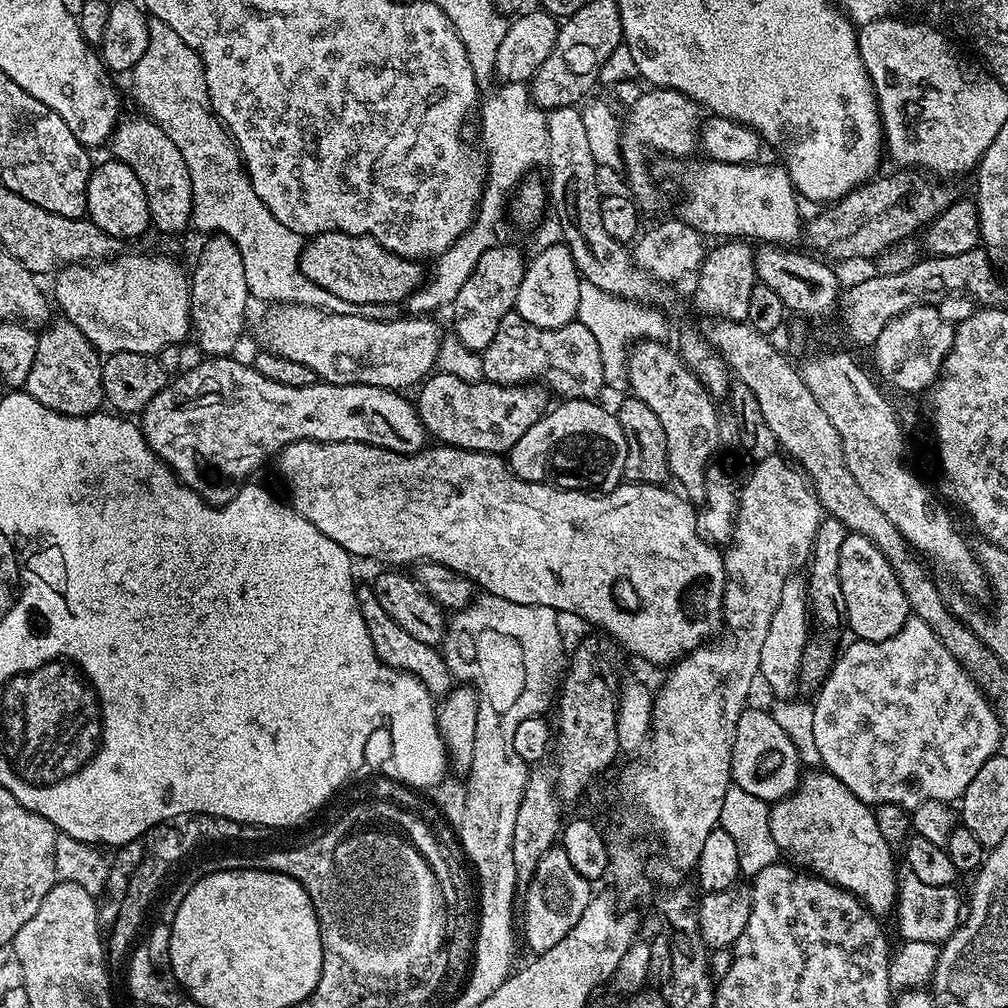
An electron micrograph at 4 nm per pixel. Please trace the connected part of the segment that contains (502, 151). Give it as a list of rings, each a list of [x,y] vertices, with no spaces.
[[[501,83],[499,85],[500,89],[497,92],[492,92],[489,94],[488,97],[483,97],[482,103],[479,105],[478,108],[478,116],[480,112],[480,132],[484,135],[484,152],[483,155],[486,157],[486,179],[484,181],[484,192],[480,195],[480,206],[476,214],[476,219],[472,221],[472,225],[468,227],[468,231],[461,234],[460,237],[454,243],[449,246],[449,248],[444,251],[435,261],[436,264],[436,273],[429,275],[427,279],[425,279],[424,283],[420,285],[419,288],[416,289],[415,292],[412,293],[411,296],[408,297],[406,301],[406,307],[409,309],[407,310],[409,313],[412,314],[432,314],[432,311],[435,308],[444,308],[447,309],[452,303],[455,302],[455,298],[458,295],[458,290],[461,290],[463,283],[466,282],[468,278],[470,278],[471,272],[475,268],[475,264],[478,262],[479,258],[482,257],[482,254],[485,254],[488,248],[491,248],[492,245],[497,243],[498,238],[496,238],[496,227],[500,224],[500,219],[505,218],[506,216],[506,209],[509,207],[509,201],[512,199],[514,193],[518,188],[520,188],[522,181],[524,179],[523,176],[527,174],[528,171],[531,170],[535,164],[543,165],[548,158],[548,135],[546,134],[546,122],[548,121],[548,117],[546,115],[545,109],[536,107],[535,104],[532,103],[532,93],[530,91],[529,85],[527,83],[522,84],[505,84]]]

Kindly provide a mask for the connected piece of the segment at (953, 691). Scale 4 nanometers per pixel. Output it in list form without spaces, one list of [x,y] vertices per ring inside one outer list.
[[[909,615],[908,621],[902,628],[882,642],[853,639],[851,643],[852,645],[844,653],[841,651],[835,657],[830,671],[816,692],[820,693],[817,694],[816,700],[814,699],[812,704],[814,710],[814,746],[818,760],[824,763],[821,765],[832,775],[837,776],[863,804],[869,806],[897,804],[911,810],[927,800],[959,801],[960,795],[966,790],[966,786],[970,786],[970,782],[974,779],[974,774],[978,774],[978,770],[982,770],[983,763],[1001,751],[1000,731],[1002,731],[1002,725],[1000,717],[993,711],[992,705],[985,699],[984,693],[976,687],[976,683],[964,671],[964,667],[953,658],[950,650],[946,650],[946,646],[942,646],[942,642],[936,637],[934,630],[930,630],[930,626],[926,626],[926,622],[922,622],[922,618],[917,616]]]

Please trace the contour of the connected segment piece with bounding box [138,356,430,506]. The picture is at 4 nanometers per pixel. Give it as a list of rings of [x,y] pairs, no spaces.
[[[213,356],[201,359],[201,364],[194,365],[190,370],[181,371],[175,378],[169,379],[164,389],[145,406],[138,420],[146,442],[158,459],[168,463],[187,488],[195,490],[213,506],[230,502],[237,487],[251,477],[248,476],[251,472],[258,471],[271,456],[273,459],[294,442],[358,442],[407,456],[424,451],[429,443],[428,431],[420,421],[415,403],[399,391],[365,384],[323,382],[310,386],[282,386],[282,382],[262,378],[251,363],[243,364],[236,359],[232,356]]]

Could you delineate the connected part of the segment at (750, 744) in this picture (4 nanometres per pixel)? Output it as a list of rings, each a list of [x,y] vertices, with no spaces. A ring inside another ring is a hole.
[[[749,706],[738,718],[736,741],[732,747],[732,782],[735,787],[775,802],[786,798],[800,783],[802,775],[800,749],[786,730],[774,722],[771,711]]]

